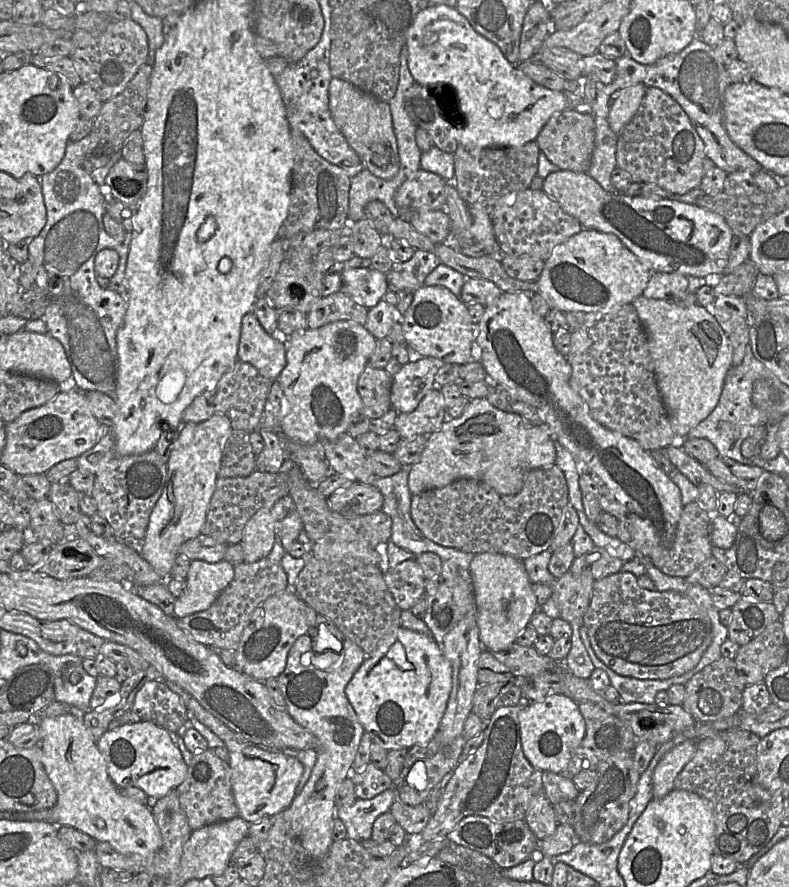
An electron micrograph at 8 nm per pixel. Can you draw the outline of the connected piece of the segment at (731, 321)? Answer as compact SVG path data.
M719 295L707 309L728 336L740 324L748 321L748 311L743 297Z

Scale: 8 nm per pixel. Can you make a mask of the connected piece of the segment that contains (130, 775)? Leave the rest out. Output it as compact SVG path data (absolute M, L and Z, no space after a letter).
M140 720L107 730L96 745L106 761L111 781L119 789L137 787L150 797L161 798L176 790L187 774L188 765L177 746L178 737L179 734L171 734L150 721Z

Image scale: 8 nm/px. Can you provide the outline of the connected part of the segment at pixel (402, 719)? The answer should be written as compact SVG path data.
M402 626L385 635L376 651L367 656L345 687L359 721L372 739L387 751L426 746L437 733L452 688L452 667L434 639Z

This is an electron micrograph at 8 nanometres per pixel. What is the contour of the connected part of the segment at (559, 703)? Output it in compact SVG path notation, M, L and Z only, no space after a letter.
M554 694L543 701L533 702L518 714L522 750L526 759L538 770L559 774L564 770L586 730L578 704L566 694Z

